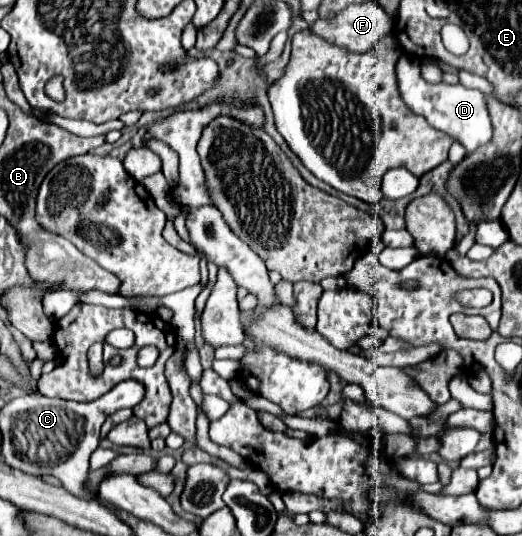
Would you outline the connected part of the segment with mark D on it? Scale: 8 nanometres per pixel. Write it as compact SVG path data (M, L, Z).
M403 53L395 67L399 91L401 91L401 97L407 103L407 107L413 109L417 115L423 115L435 129L439 129L439 131L451 135L455 141L459 141L467 149L467 153L473 153L475 149L487 145L493 137L493 125L491 125L489 111L487 111L485 93L463 87L463 85L447 85L447 83L431 85L431 83L423 81L423 77L419 73L419 65L421 63L415 55Z

